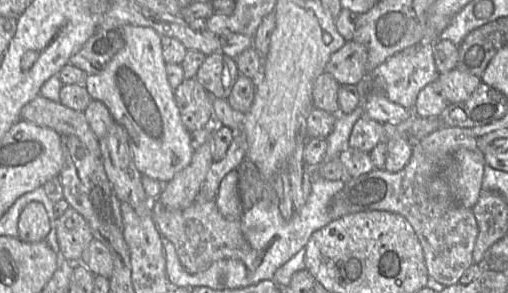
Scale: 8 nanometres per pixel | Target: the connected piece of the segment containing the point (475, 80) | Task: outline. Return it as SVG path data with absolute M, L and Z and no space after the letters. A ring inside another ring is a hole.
M457 68L439 74L439 82L445 98L449 103L466 101L481 83L481 79Z

